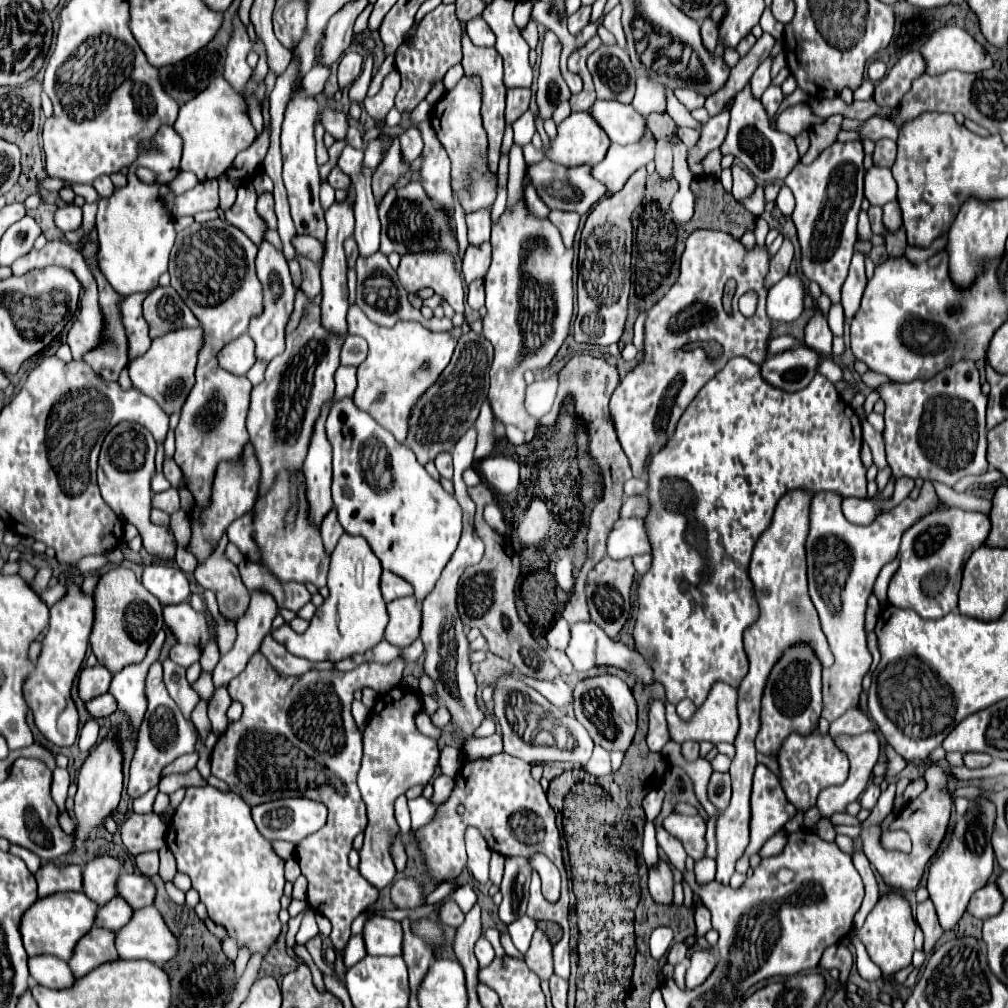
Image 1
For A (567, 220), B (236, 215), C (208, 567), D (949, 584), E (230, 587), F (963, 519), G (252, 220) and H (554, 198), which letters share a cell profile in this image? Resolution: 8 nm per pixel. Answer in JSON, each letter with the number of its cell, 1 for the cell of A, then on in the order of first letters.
{"A":1,"B":2,"C":3,"D":4,"E":3,"F":4,"G":2,"H":5}

